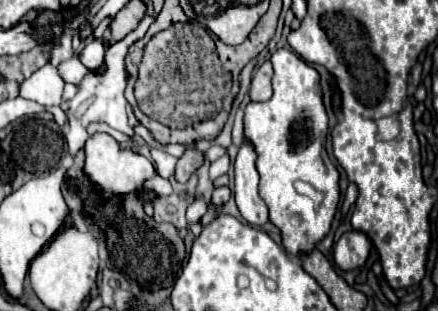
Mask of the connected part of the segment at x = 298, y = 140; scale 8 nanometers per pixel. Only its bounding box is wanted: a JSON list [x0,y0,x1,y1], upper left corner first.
[244,48,340,258]

